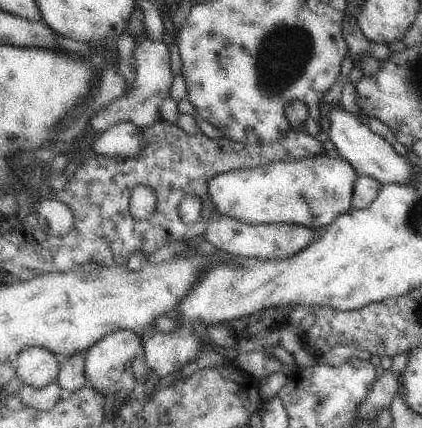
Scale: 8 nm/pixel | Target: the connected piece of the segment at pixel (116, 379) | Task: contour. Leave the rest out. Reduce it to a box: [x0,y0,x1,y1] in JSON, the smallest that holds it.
[85,330,144,396]

